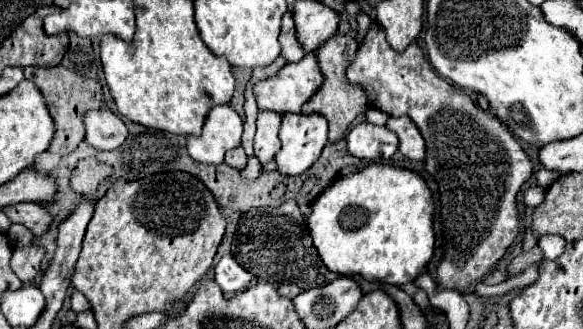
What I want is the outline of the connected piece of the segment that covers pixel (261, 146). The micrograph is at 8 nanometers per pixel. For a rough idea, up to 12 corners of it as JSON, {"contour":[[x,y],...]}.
{"contour":[[259,111],[255,157],[265,167],[279,151],[281,113]]}

